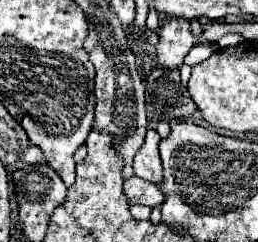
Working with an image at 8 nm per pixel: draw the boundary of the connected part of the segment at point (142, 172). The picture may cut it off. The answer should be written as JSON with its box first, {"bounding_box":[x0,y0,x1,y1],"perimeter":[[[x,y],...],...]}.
{"bounding_box":[134,129,164,183],"perimeter":[[[150,129],[144,145],[140,147],[140,151],[134,157],[136,177],[150,181],[150,183],[160,183],[160,179],[164,179],[160,155],[158,155],[158,143],[160,143],[160,135],[154,129]]]}

